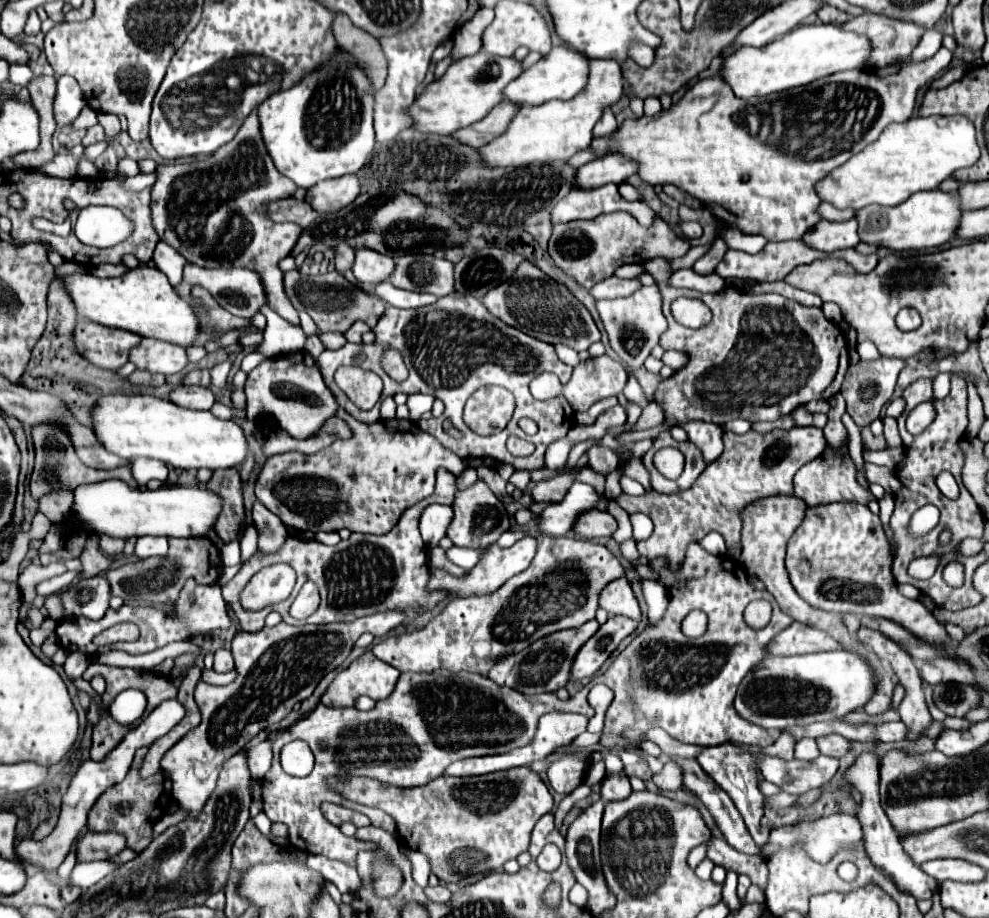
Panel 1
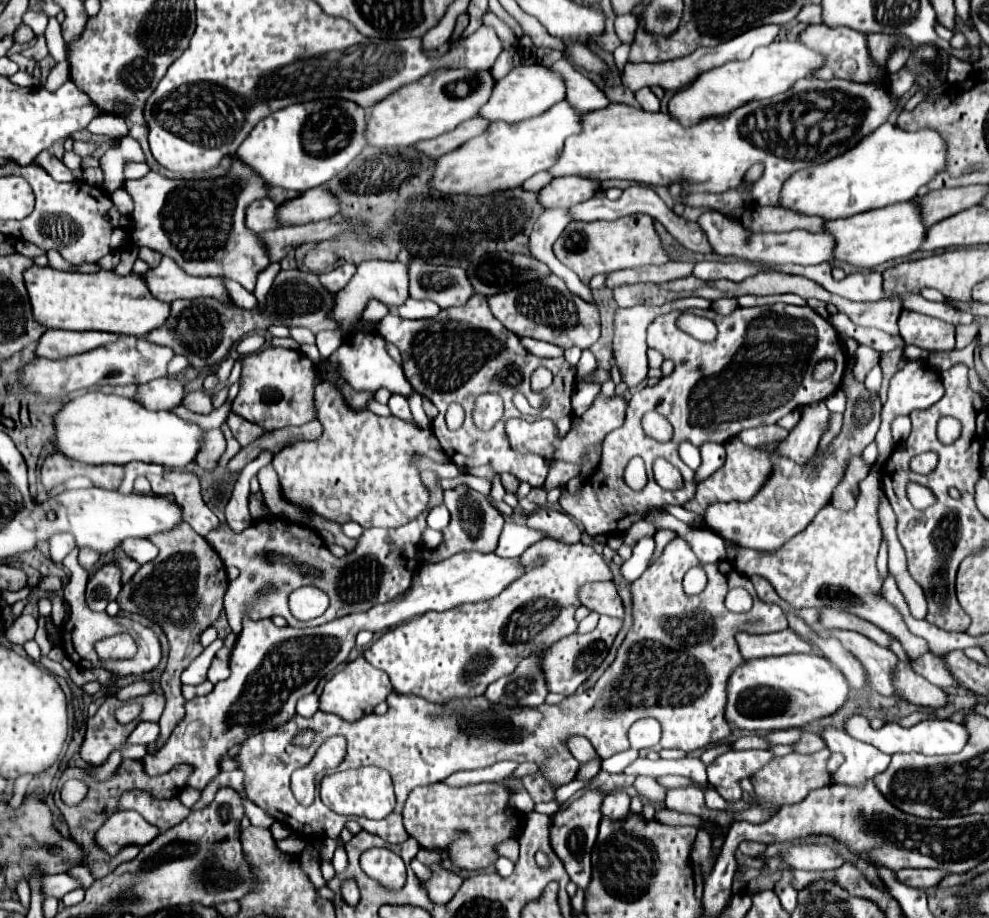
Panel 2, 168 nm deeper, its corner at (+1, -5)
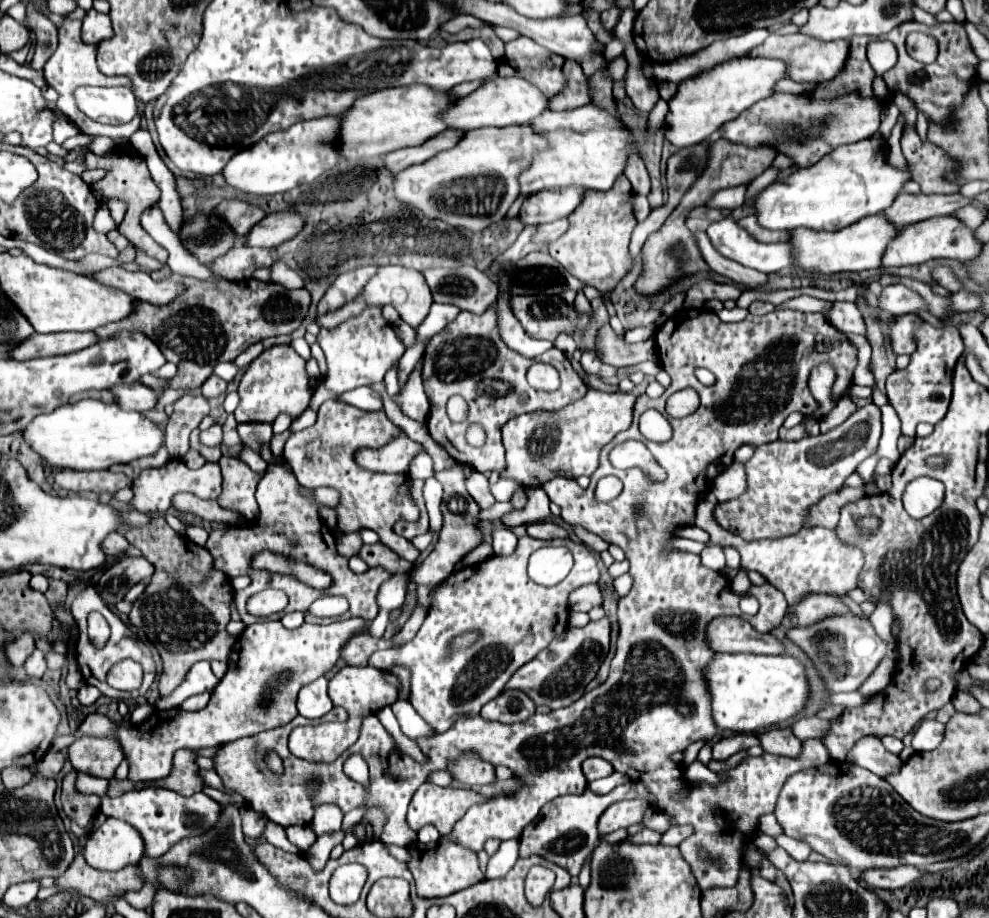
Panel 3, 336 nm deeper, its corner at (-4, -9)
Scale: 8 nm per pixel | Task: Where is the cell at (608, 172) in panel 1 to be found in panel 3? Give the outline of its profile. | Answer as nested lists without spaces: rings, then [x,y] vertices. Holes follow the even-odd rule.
[[[560,188],[560,190],[536,192],[522,202],[518,218],[526,226],[538,226],[538,224],[566,218],[582,202],[582,196],[584,196],[582,188]]]

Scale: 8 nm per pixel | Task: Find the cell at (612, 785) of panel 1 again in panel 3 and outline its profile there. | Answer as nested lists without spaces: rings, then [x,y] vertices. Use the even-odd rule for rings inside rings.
[[[642,800],[616,802],[602,814],[602,818],[598,822],[600,834],[608,834],[618,828],[628,828],[632,824],[640,824],[646,808],[648,808],[648,802],[642,802]]]

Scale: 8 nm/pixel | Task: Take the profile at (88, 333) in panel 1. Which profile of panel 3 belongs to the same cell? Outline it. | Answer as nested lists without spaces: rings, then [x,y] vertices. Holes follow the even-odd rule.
[[[32,334],[26,342],[18,344],[14,350],[10,350],[10,358],[14,360],[32,360],[32,358],[44,358],[44,356],[58,356],[58,354],[70,354],[82,348],[92,346],[98,342],[96,334]]]

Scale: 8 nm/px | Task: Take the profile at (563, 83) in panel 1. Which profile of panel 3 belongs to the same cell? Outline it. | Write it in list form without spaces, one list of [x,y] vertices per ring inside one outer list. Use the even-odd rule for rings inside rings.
[[[494,78],[478,86],[472,94],[460,98],[442,114],[446,118],[446,126],[452,130],[472,130],[484,126],[512,126],[512,124],[528,124],[532,118],[546,110],[546,96],[522,78]]]

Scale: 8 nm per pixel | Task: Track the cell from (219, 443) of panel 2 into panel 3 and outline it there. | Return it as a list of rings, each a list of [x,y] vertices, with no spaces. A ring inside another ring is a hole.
[[[215,424],[207,430],[201,431],[201,442],[209,447],[220,446],[223,440],[221,425]]]

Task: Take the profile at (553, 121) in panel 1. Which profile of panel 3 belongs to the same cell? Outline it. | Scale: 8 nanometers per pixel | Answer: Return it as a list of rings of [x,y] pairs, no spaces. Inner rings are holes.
[[[528,125],[487,126],[464,132],[452,150],[444,150],[422,164],[398,172],[394,176],[396,200],[422,210],[426,218],[442,220],[454,228],[482,232],[506,216],[520,190],[518,174],[530,166],[534,150],[548,146],[546,138]]]

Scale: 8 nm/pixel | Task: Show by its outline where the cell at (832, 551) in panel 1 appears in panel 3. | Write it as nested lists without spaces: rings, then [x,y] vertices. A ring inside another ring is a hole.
[[[712,492],[700,496],[696,508],[696,526],[710,534],[712,542],[734,546],[740,552],[740,566],[746,570],[760,572],[772,586],[784,592],[790,606],[794,606],[808,592],[824,592],[846,596],[848,590],[856,588],[858,574],[862,570],[862,552],[840,544],[834,530],[828,528],[802,528],[790,538],[768,538],[762,542],[746,542],[728,530],[722,530],[712,518],[712,508],[718,504]]]

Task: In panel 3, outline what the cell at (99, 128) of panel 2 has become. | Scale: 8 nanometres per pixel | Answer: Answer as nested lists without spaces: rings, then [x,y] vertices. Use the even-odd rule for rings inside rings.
[[[64,18],[64,22],[58,26],[58,48],[56,52],[50,56],[50,60],[46,62],[44,66],[44,76],[46,76],[46,82],[48,86],[52,86],[56,92],[58,92],[58,102],[56,106],[62,110],[62,114],[66,118],[70,118],[72,122],[76,122],[76,126],[80,128],[80,132],[84,134],[102,134],[102,136],[110,136],[112,140],[116,138],[130,138],[138,128],[140,128],[140,120],[144,115],[145,104],[137,99],[138,113],[137,115],[126,122],[126,124],[120,124],[120,126],[108,126],[108,124],[100,124],[100,122],[94,122],[92,118],[86,118],[86,114],[79,111],[74,99],[74,92],[76,88],[80,86],[124,86],[124,88],[130,88],[134,90],[134,86],[130,86],[130,78],[126,76],[120,76],[120,78],[108,78],[104,76],[98,66],[96,66],[96,48],[98,46],[88,46],[82,42],[82,36],[80,36],[80,28],[82,28],[82,20],[72,20],[72,18]]]

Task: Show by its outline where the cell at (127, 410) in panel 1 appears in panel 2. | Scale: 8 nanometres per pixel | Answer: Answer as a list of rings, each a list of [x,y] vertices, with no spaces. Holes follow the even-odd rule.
[[[95,390],[73,398],[63,410],[57,412],[55,424],[57,424],[55,438],[61,454],[87,464],[129,464],[133,460],[141,460],[149,464],[161,464],[163,468],[169,468],[169,470],[177,470],[177,468],[183,470],[195,462],[205,442],[205,430],[199,424],[177,416],[175,412],[165,412],[165,410],[153,412],[135,400],[115,396],[115,394],[95,392]]]

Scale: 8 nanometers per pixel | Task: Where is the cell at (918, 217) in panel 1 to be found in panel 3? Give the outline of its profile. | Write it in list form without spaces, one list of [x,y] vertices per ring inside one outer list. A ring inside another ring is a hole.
[[[874,214],[838,232],[814,232],[808,228],[796,228],[788,234],[790,234],[788,244],[794,250],[794,266],[804,268],[806,272],[838,274],[838,272],[862,272],[880,268],[882,266],[880,258],[890,238],[896,234],[896,228],[890,226],[882,214]]]

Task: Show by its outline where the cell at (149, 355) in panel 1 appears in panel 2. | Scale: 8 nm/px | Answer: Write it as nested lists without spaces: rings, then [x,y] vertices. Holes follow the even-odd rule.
[[[119,336],[117,342],[65,358],[65,360],[47,360],[37,358],[33,364],[25,366],[23,382],[31,388],[41,392],[43,396],[61,398],[75,390],[89,390],[95,386],[125,386],[125,384],[145,384],[155,378],[167,376],[167,366],[173,360],[173,350],[147,342],[145,338],[129,338]]]

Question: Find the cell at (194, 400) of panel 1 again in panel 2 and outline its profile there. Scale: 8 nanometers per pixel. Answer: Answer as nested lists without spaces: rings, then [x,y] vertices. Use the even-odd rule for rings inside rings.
[[[157,378],[153,382],[141,384],[135,400],[149,410],[171,410],[175,406],[183,406],[185,392],[183,384],[179,384],[177,380]]]

